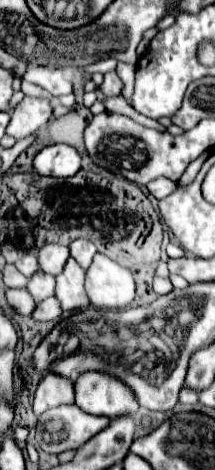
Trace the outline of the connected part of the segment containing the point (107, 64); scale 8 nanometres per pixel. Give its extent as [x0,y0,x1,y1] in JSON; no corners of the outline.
[83,58,118,74]

